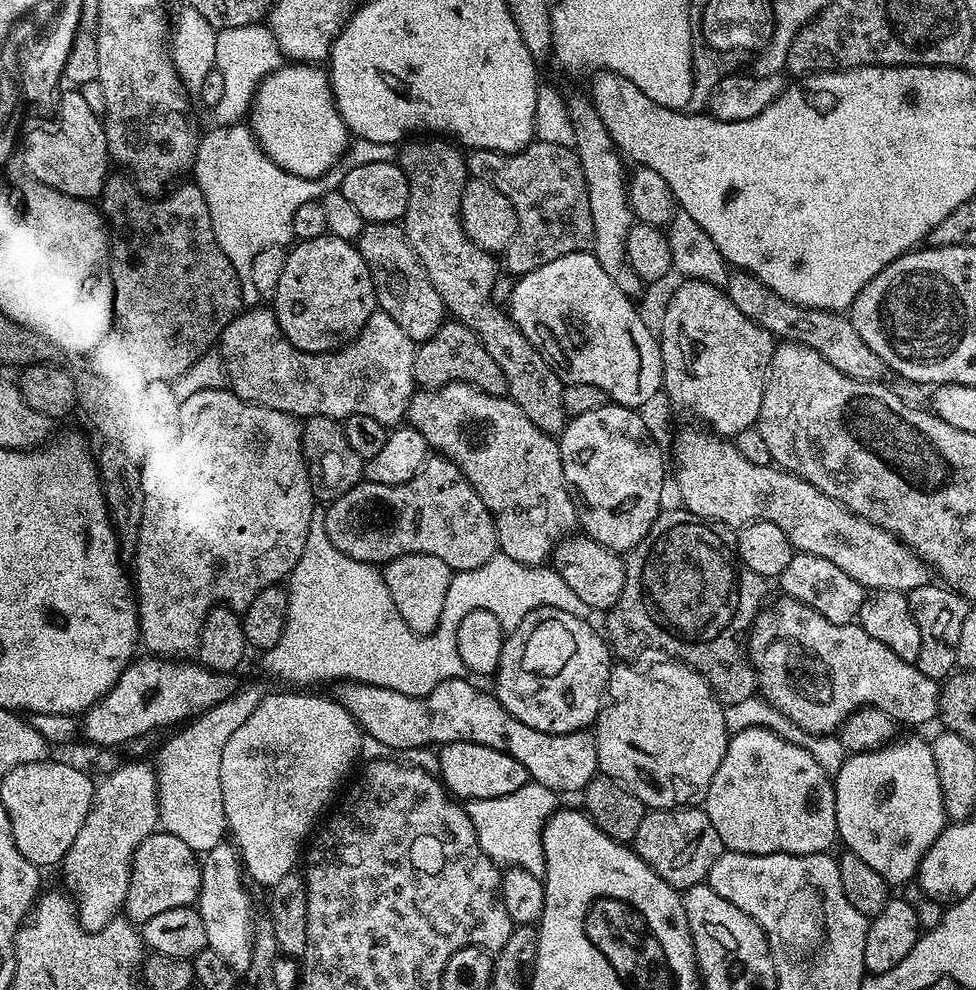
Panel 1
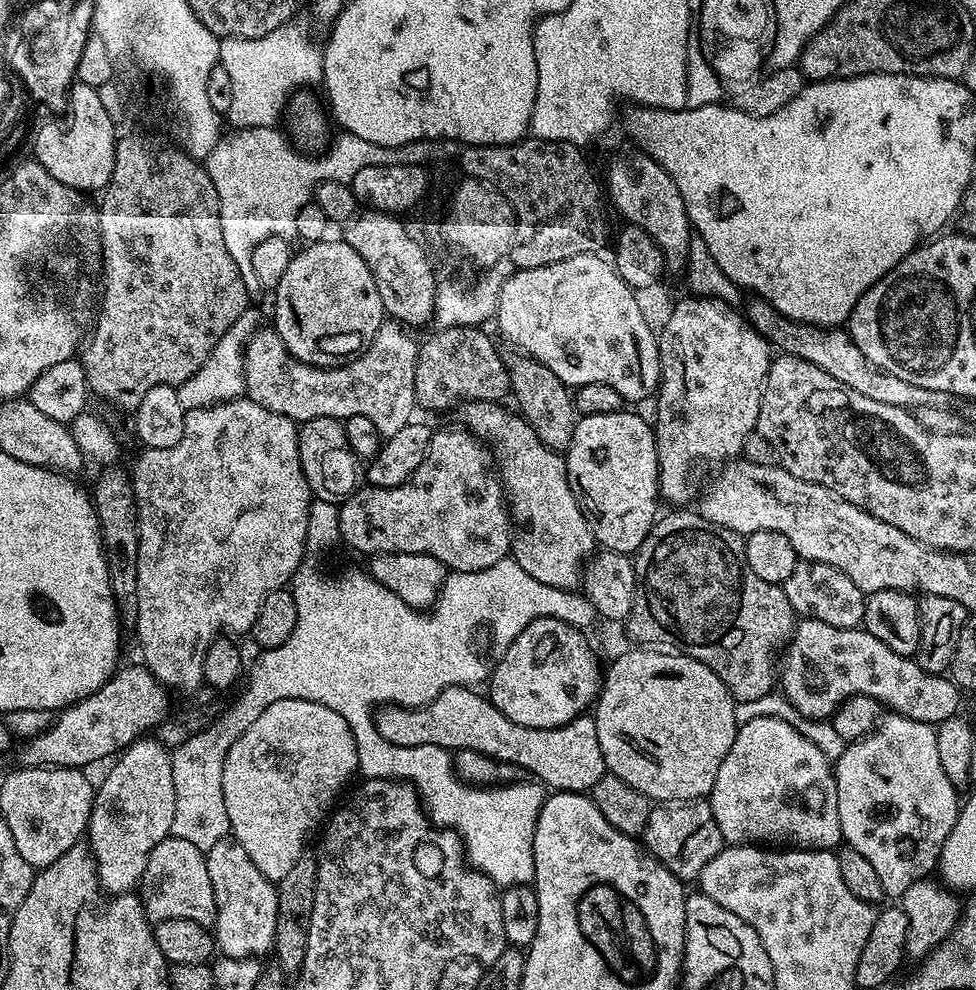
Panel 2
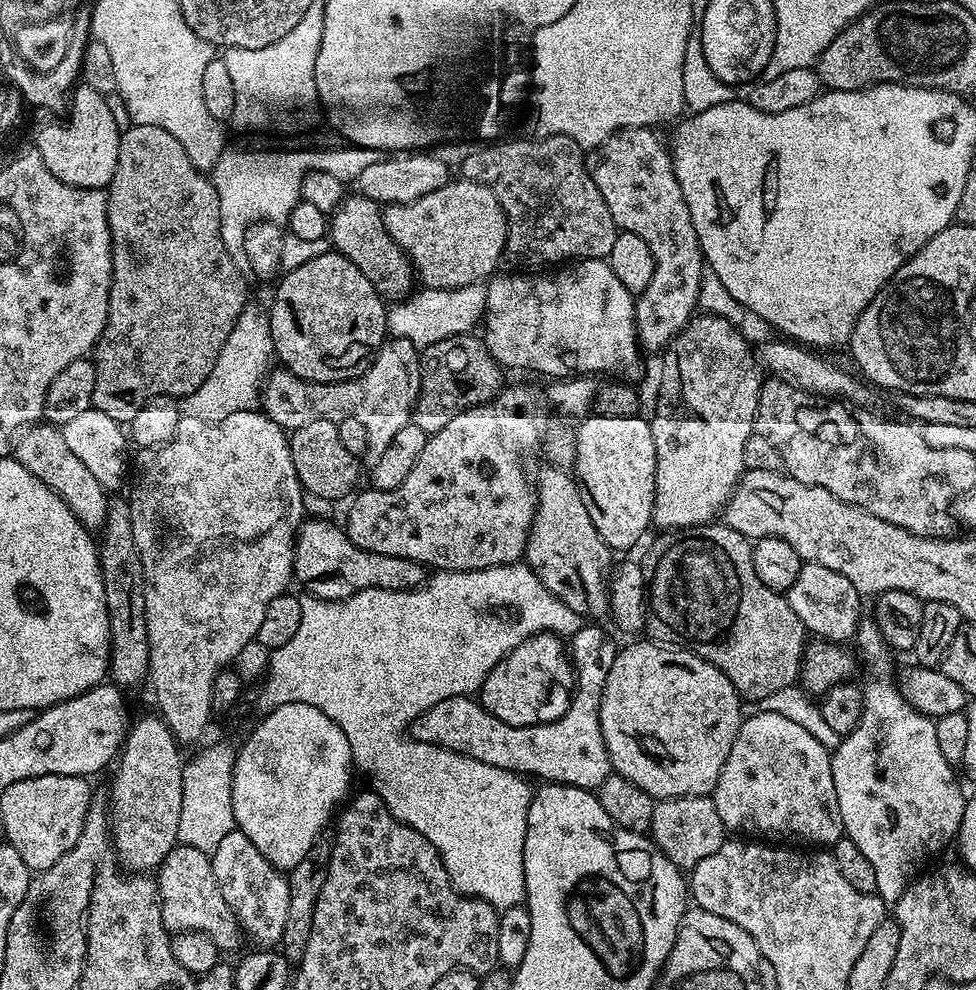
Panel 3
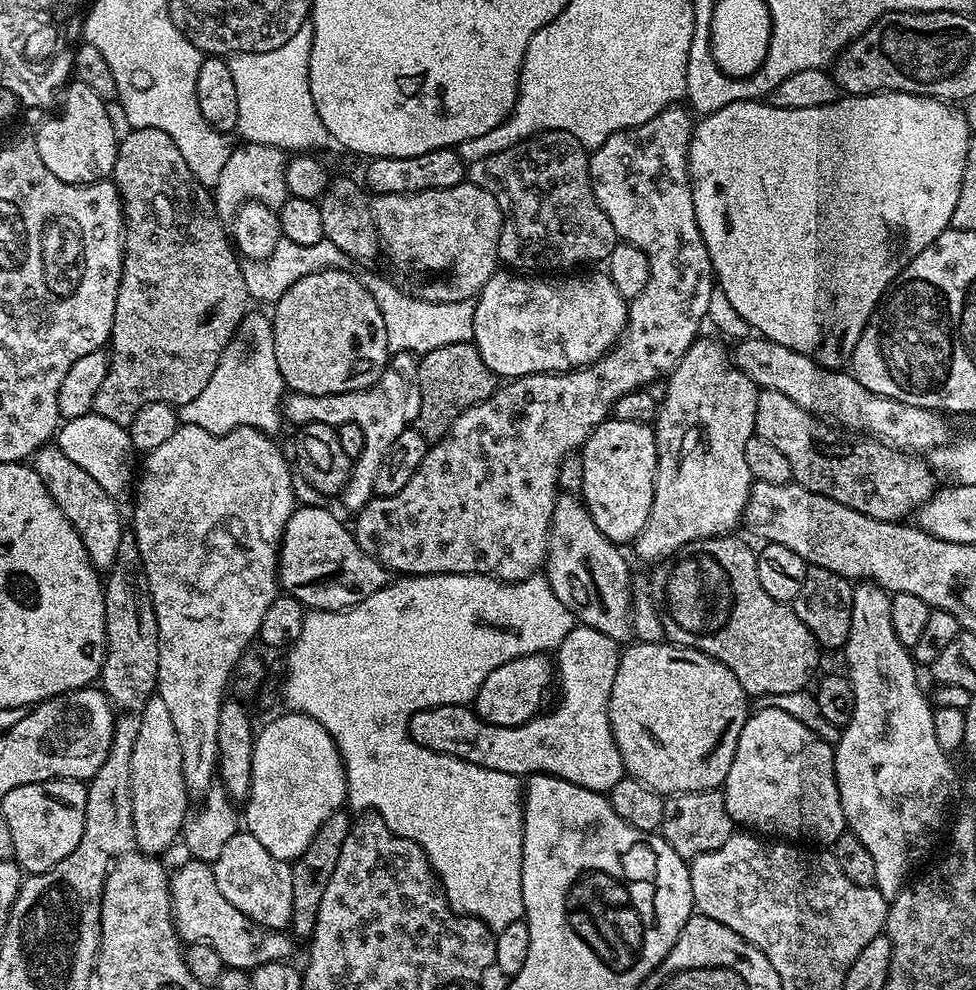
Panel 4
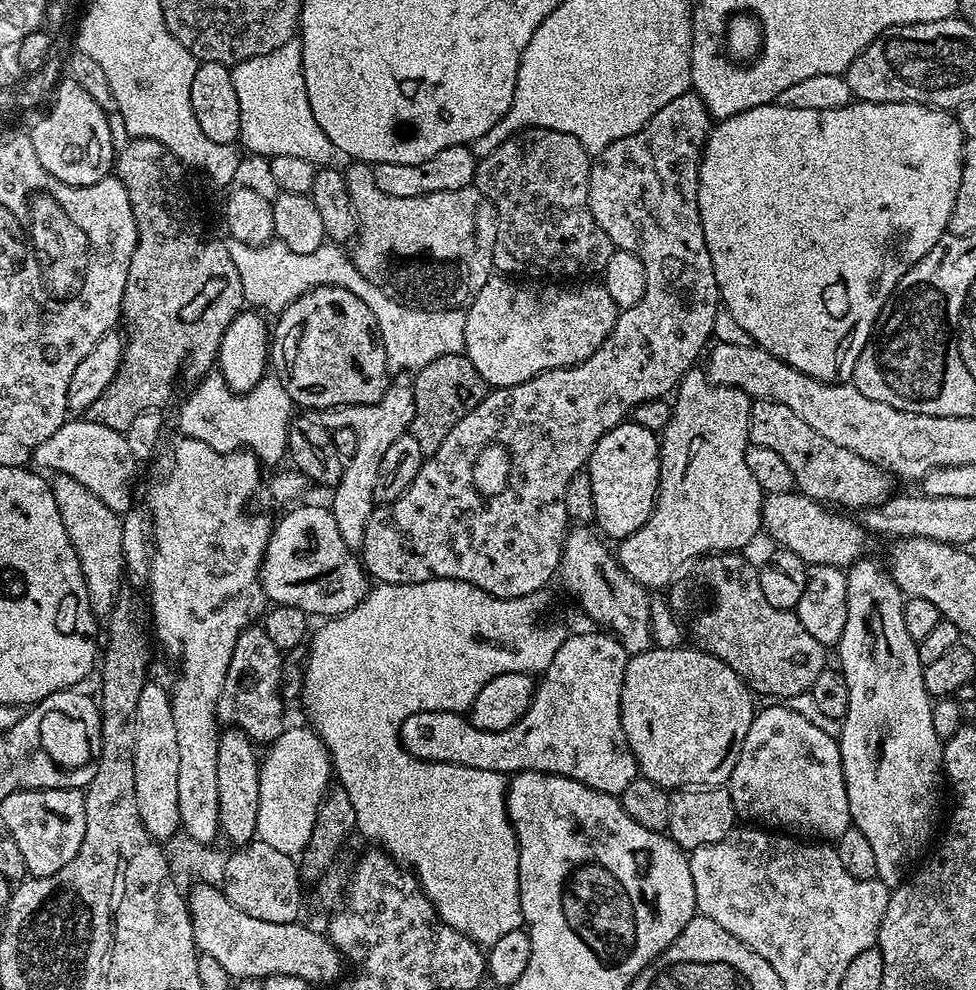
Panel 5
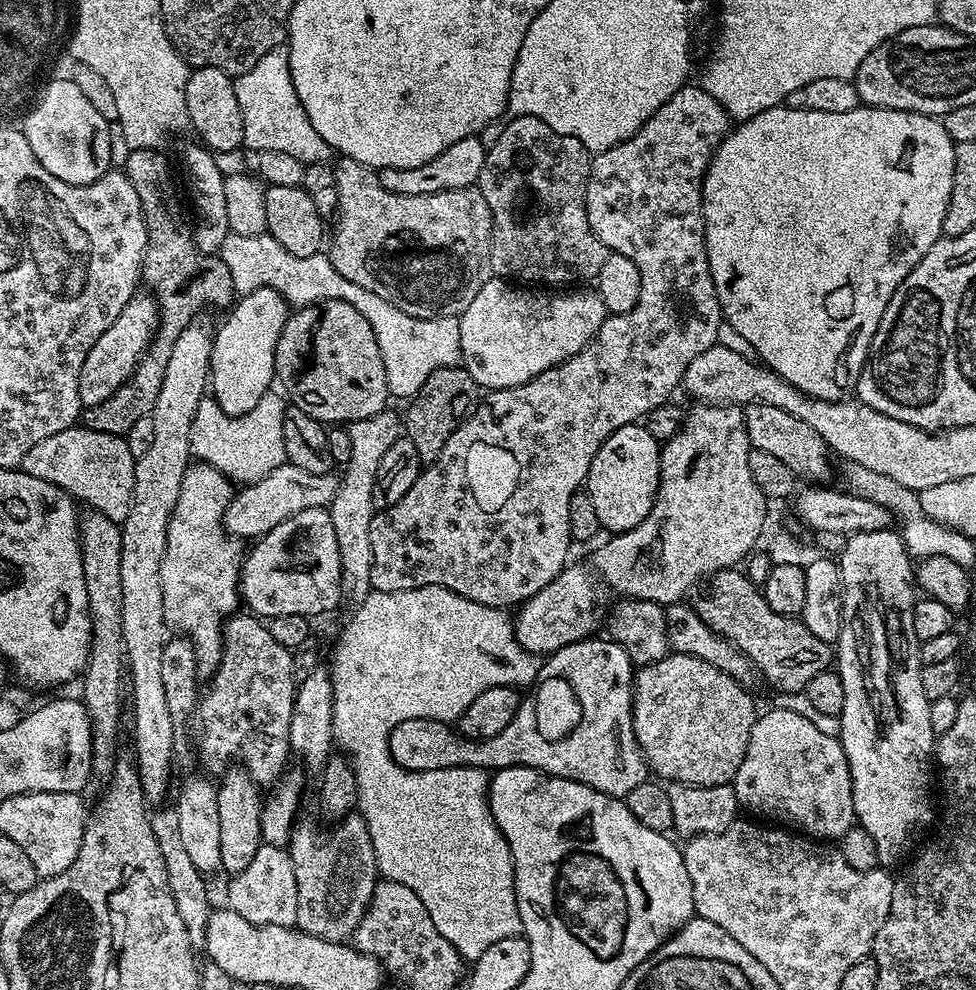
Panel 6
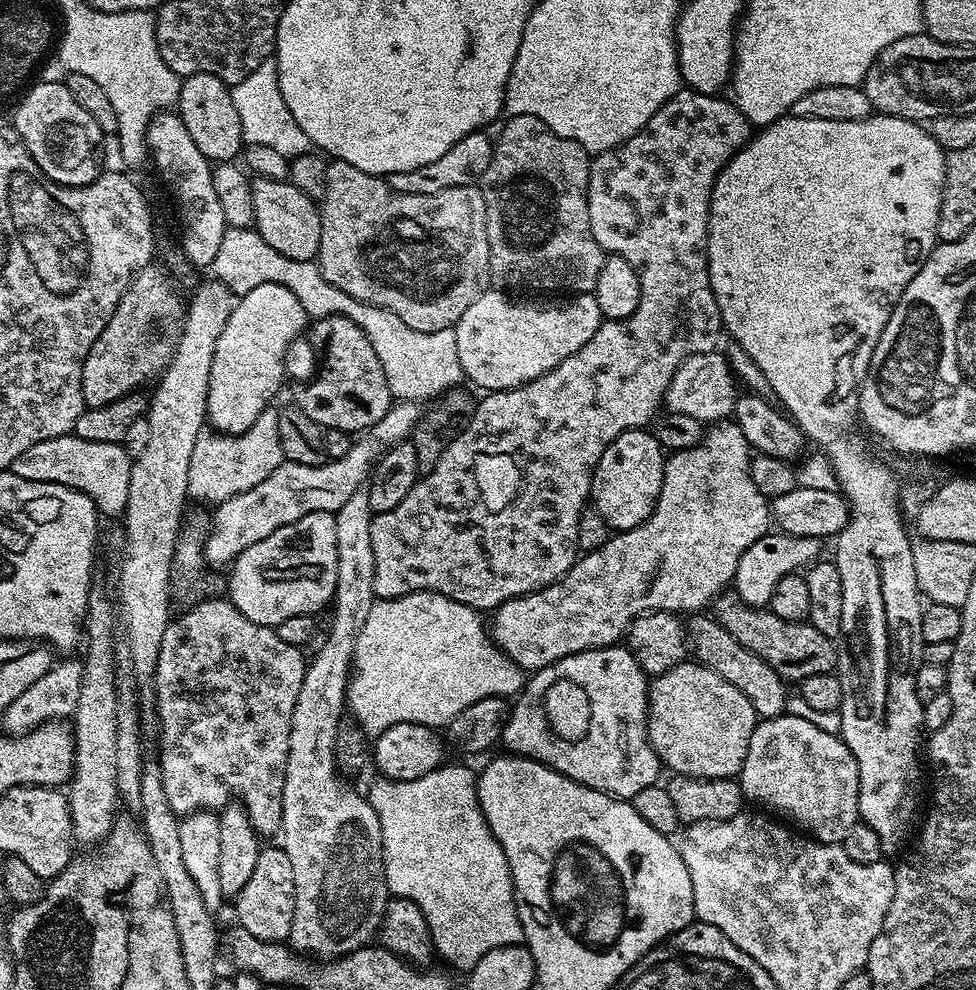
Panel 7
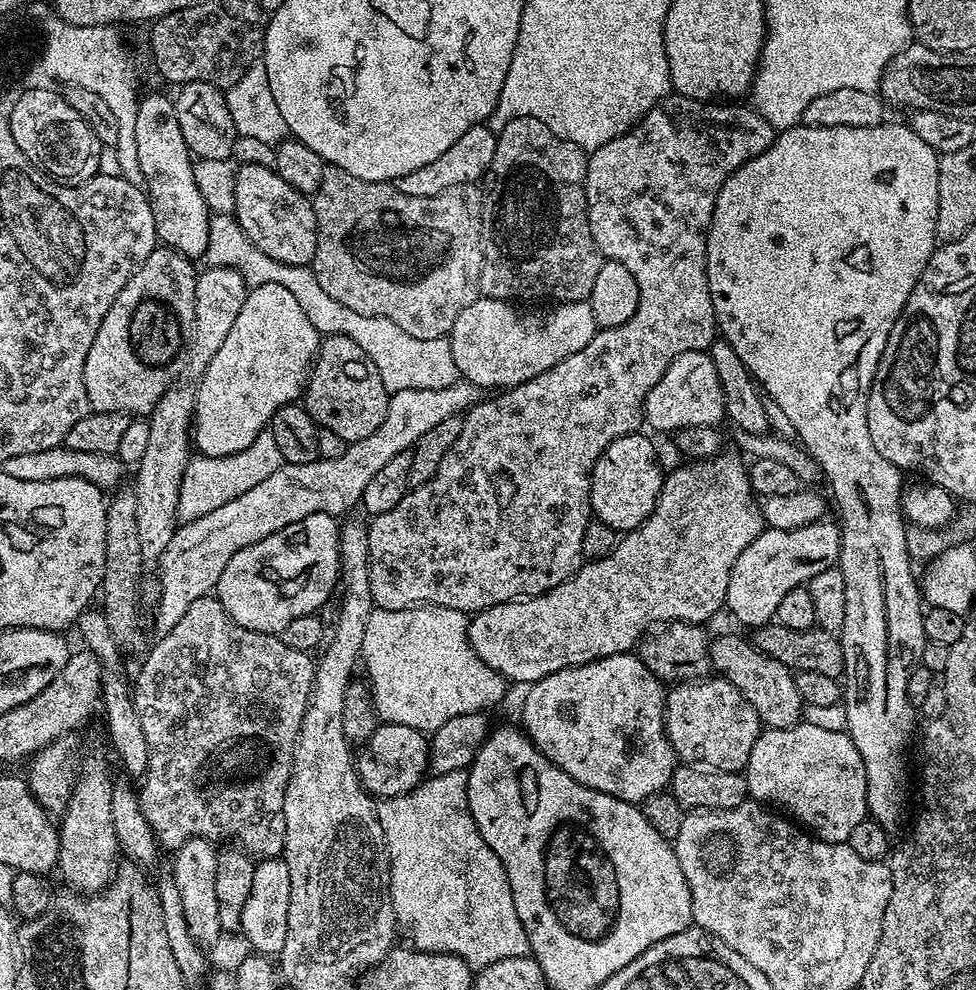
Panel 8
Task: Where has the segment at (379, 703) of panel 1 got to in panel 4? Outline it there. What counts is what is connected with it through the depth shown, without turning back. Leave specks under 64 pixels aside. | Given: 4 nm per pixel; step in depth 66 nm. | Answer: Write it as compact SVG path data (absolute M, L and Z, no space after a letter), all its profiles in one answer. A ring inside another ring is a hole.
M574 626L570 630L570 634L566 634L566 638L562 638L560 647L554 656L554 668L558 673L558 688L560 684L560 701L556 704L553 712L545 711L543 714L537 714L525 724L519 724L511 728L510 726L494 726L481 720L471 707L462 704L451 704L450 706L438 706L437 708L427 708L421 712L415 712L412 721L408 723L408 735L412 740L422 747L429 748L434 752L444 752L446 755L457 756L458 759L465 760L468 763L476 763L480 767L489 767L490 770L505 771L511 776L527 778L533 774L541 776L556 776L565 784L577 784L586 790L594 790L595 792L603 792L605 794L611 792L612 787L625 776L624 763L622 762L622 754L618 750L618 746L614 742L614 734L610 730L610 718L608 717L608 707L610 706L610 690L614 686L614 674L618 674L618 662L620 661L621 645L614 638L610 638L606 634L602 634L593 628L585 628L583 626Z

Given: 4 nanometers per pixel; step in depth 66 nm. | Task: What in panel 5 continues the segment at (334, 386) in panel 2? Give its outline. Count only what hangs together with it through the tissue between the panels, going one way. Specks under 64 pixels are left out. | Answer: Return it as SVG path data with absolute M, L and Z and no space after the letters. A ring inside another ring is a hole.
M393 379L382 398L373 404L347 404L344 408L326 408L319 413L318 419L327 428L349 428L354 430L358 438L358 450L354 450L354 458L345 463L344 473L339 484L331 489L332 504L330 511L334 514L334 523L338 526L338 534L342 534L342 542L353 550L359 550L366 538L366 522L370 518L374 502L374 482L378 475L378 465L398 437L408 431L414 418L414 394L412 385L406 379Z

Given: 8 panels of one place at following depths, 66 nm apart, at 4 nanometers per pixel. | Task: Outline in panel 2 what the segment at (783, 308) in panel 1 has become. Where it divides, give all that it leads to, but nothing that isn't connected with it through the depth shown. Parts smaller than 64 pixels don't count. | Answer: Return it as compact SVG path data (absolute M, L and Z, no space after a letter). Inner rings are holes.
M752 298L749 301L746 319L757 332L763 334L764 339L768 341L773 349L780 348L776 350L779 350L785 356L797 356L814 366L818 366L822 370L826 370L826 374L830 374L830 378L842 382L842 386L850 386L850 390L858 390L858 394L866 394L866 398L875 398L878 402L886 402L888 406L898 406L899 408L909 410L919 405L946 409L953 407L954 397L948 392L943 392L942 390L926 390L926 386L914 386L914 382L902 382L902 378L894 378L894 374L883 372L881 368L874 366L870 362L870 358L866 358L866 354L862 354L862 350L858 350L858 346L843 327L819 328L813 324L803 324L797 320L786 318L778 310L774 310L774 306L770 306L770 302L759 298Z

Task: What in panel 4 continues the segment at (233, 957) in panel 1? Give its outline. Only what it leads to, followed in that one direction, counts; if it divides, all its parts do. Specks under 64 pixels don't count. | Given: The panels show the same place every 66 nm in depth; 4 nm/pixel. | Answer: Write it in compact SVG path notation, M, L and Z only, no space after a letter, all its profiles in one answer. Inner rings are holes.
M238 830L222 846L222 854L211 865L218 890L242 914L246 914L254 924L265 930L284 930L291 925L294 906L294 878L292 864L286 860L274 858L258 838L247 830Z

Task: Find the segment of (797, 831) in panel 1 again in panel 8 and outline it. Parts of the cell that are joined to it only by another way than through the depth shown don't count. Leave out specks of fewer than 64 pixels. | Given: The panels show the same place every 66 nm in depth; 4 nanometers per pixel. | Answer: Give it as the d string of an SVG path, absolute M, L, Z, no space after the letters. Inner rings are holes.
M807 722L789 728L764 728L754 742L754 750L750 750L746 775L748 795L753 801L779 810L817 840L825 840L831 844L845 843L854 826L869 819L866 766L862 766L862 754L858 754L858 746L854 746L847 731L822 730Z

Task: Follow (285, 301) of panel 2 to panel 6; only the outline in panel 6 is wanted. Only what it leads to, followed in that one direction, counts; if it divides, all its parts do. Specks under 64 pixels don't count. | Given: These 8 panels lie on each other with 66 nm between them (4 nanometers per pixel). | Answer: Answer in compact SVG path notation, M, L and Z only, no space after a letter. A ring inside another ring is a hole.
M345 300L297 308L289 315L276 343L275 379L295 407L325 426L348 426L353 420L365 420L389 407L386 366L382 366L378 338L370 322ZM300 355L312 364L306 365L296 380L296 356Z

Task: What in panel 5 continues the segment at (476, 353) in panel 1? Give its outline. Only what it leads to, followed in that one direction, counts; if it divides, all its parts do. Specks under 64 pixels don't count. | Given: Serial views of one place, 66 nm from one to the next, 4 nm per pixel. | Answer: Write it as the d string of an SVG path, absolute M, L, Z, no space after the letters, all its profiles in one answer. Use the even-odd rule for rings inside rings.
M442 354L442 358L434 358L430 366L422 366L415 373L411 385L414 418L408 431L417 440L425 458L434 455L438 446L442 446L442 438L446 438L446 434L450 434L450 430L454 430L457 422L466 418L474 406L481 404L486 395L486 385L478 370L474 370L474 362L463 354Z

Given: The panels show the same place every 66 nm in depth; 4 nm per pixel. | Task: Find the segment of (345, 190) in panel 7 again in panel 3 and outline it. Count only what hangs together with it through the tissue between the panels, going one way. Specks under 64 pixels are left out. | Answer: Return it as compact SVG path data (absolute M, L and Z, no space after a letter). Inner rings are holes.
M463 178L449 179L446 186L434 194L422 194L409 204L389 204L383 209L384 225L398 242L398 246L412 261L412 270L424 288L461 288L487 281L497 271L500 255L505 255L504 243L508 237L508 219L494 194L486 186Z

